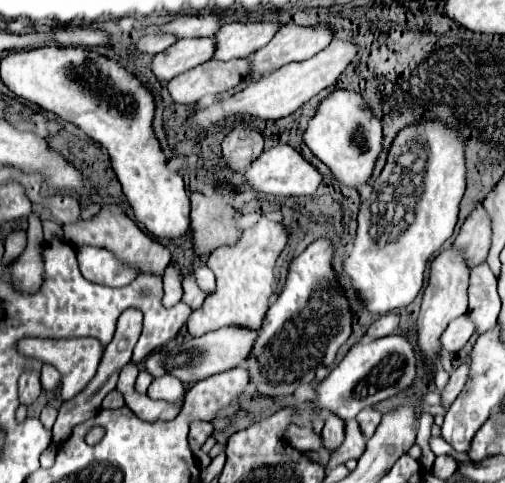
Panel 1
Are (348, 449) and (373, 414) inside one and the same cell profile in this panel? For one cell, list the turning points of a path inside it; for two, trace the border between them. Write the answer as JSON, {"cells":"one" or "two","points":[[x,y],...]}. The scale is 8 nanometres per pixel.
{"cells":"two","points":[[356,418],[360,430],[363,432],[363,435],[366,437],[366,440]]}

